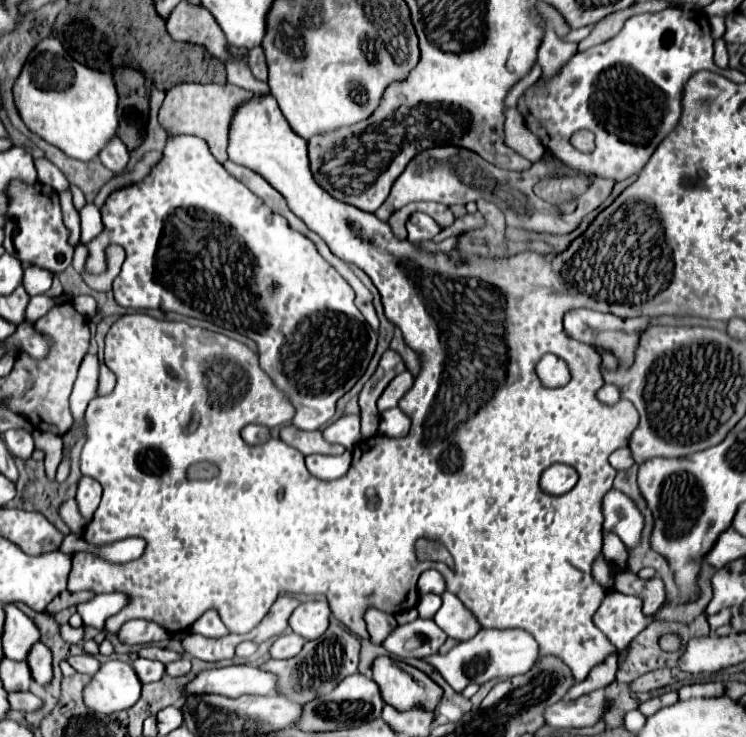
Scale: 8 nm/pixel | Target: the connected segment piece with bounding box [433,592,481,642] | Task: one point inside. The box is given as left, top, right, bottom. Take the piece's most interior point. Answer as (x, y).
(453, 618)

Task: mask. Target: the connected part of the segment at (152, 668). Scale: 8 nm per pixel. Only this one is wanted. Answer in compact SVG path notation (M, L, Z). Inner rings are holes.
M137 658L133 662L133 670L137 672L141 684L147 684L147 682L155 682L155 680L161 680L163 674L165 674L165 666L157 660L147 660L147 658Z

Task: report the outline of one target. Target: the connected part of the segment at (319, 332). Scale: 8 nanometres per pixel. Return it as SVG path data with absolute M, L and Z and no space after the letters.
M167 134L167 144L163 148L163 158L151 168L151 172L141 180L135 182L131 186L119 188L115 192L111 192L101 208L101 216L103 216L103 232L93 238L87 248L89 248L89 256L105 256L103 250L109 244L119 244L125 250L125 264L121 268L121 274L115 278L113 282L113 294L115 294L115 302L119 306L125 308L161 308L165 312L177 312L183 316L191 316L191 318L199 318L199 320L209 320L217 326L223 326L227 330L237 330L239 334L251 338L253 342L257 342L259 348L259 364L265 370L265 374L273 380L273 384L279 386L281 392L287 394L287 398L291 400L293 408L295 408L295 416L293 416L293 424L299 430L319 430L323 428L331 416L335 414L335 402L353 388L353 384L363 376L363 372L367 370L367 364L375 352L377 346L377 334L371 330L371 326L365 322L365 318L361 316L361 312L357 310L357 306L353 304L355 292L353 288L343 280L343 276L317 252L315 244L289 228L287 220L281 214L271 212L271 208L267 208L261 198L257 198L245 184L241 184L237 178L233 178L209 152L207 144L197 138L197 136L187 136L187 134Z

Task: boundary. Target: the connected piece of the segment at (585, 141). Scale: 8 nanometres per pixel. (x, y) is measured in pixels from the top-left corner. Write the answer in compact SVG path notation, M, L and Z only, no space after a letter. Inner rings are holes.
M579 130L571 136L571 144L581 152L593 152L595 148L595 136L589 130Z

